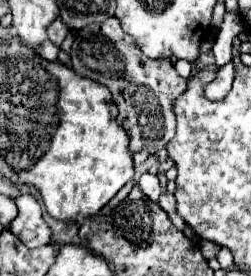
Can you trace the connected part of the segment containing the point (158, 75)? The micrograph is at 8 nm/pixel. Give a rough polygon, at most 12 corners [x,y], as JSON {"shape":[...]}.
{"shape":[[117,18],[71,46],[79,76],[107,86],[131,152],[175,136],[173,64],[133,46]]}

